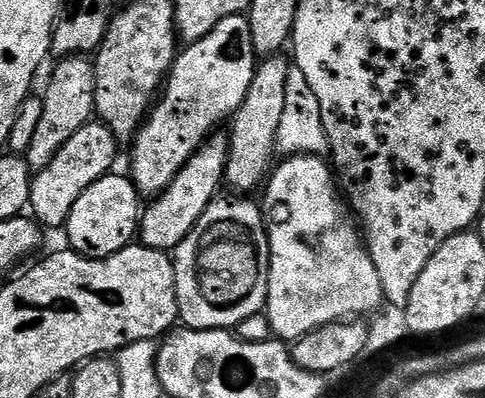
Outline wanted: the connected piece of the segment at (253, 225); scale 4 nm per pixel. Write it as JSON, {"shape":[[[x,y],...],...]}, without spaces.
{"shape":[[[217,197],[198,217],[194,229],[174,252],[176,292],[178,293],[179,322],[194,331],[223,331],[234,329],[246,317],[261,314],[268,307],[268,274],[272,268],[272,250],[268,244],[266,215],[248,197]]]}

